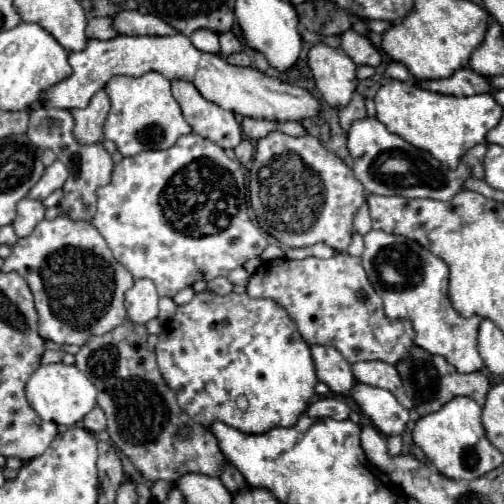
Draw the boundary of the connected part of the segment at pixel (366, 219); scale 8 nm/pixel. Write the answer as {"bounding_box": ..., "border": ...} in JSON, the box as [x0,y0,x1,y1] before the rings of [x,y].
{"bounding_box":[354,202,372,234],"border":[[[364,202],[354,216],[354,230],[360,234],[366,234],[370,228],[372,228],[372,224],[370,224],[370,216],[368,216],[368,204]]]}

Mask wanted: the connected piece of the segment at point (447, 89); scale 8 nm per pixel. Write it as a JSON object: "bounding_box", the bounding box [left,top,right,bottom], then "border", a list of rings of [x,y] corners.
{"bounding_box":[414,68,490,96],"border":[[[460,68],[456,74],[440,80],[414,80],[416,86],[426,88],[430,92],[440,94],[454,94],[454,96],[470,96],[470,94],[482,94],[490,92],[490,84],[484,76],[472,72],[470,68]]]}

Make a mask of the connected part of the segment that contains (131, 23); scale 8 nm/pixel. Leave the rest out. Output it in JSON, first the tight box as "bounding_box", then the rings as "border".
{"bounding_box":[112,10,176,36],"border":[[[120,10],[112,18],[112,28],[118,34],[128,36],[170,36],[176,34],[172,26],[152,14],[140,14],[138,10]]]}

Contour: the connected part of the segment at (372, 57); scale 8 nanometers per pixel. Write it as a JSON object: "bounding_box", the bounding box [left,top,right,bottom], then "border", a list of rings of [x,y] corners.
{"bounding_box":[342,30,380,66],"border":[[[346,30],[342,36],[342,50],[354,60],[354,64],[366,64],[366,66],[378,66],[380,64],[380,54],[376,48],[370,44],[368,38],[356,34],[354,30]]]}

